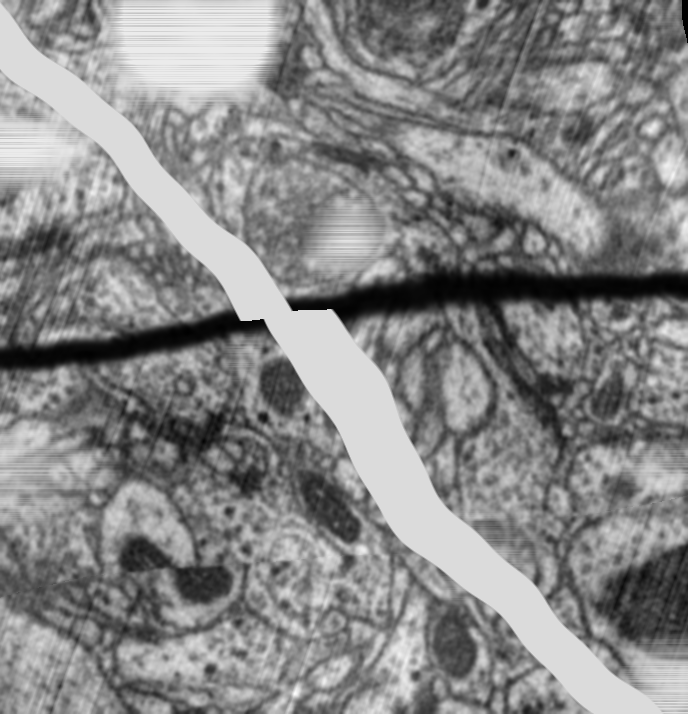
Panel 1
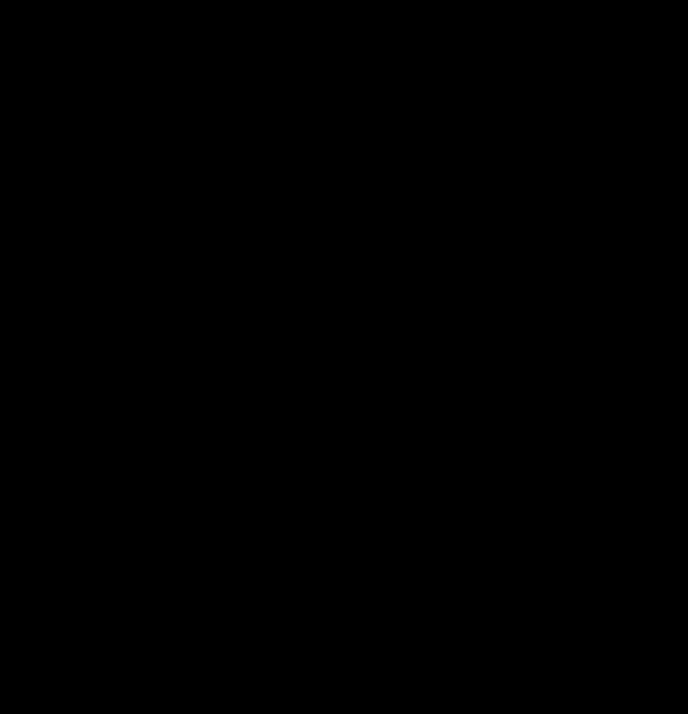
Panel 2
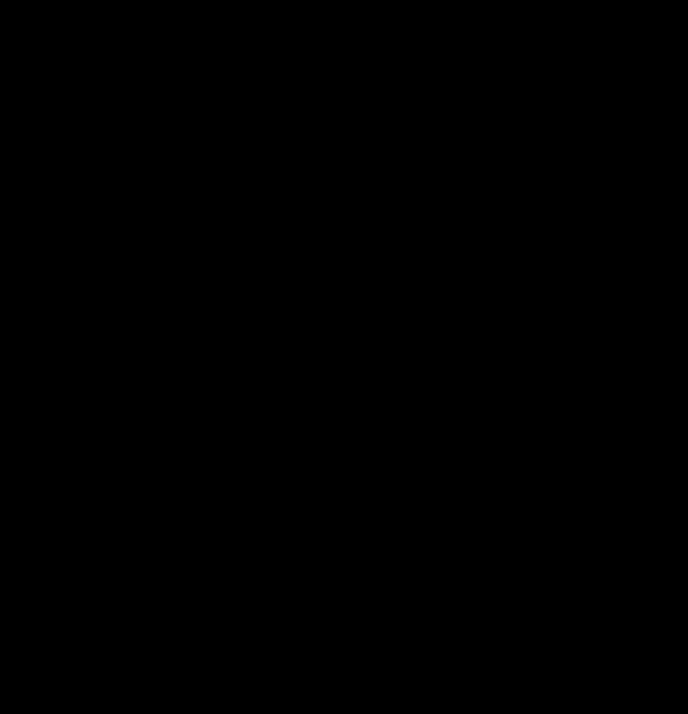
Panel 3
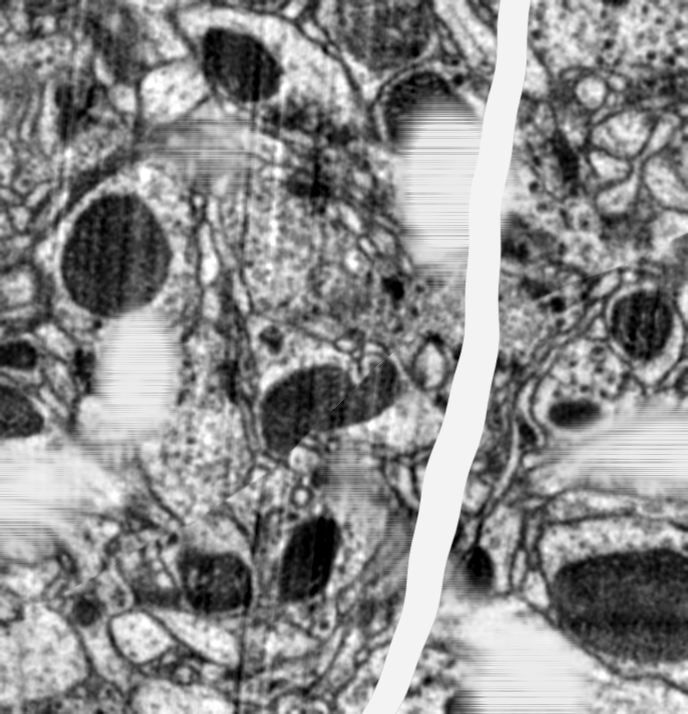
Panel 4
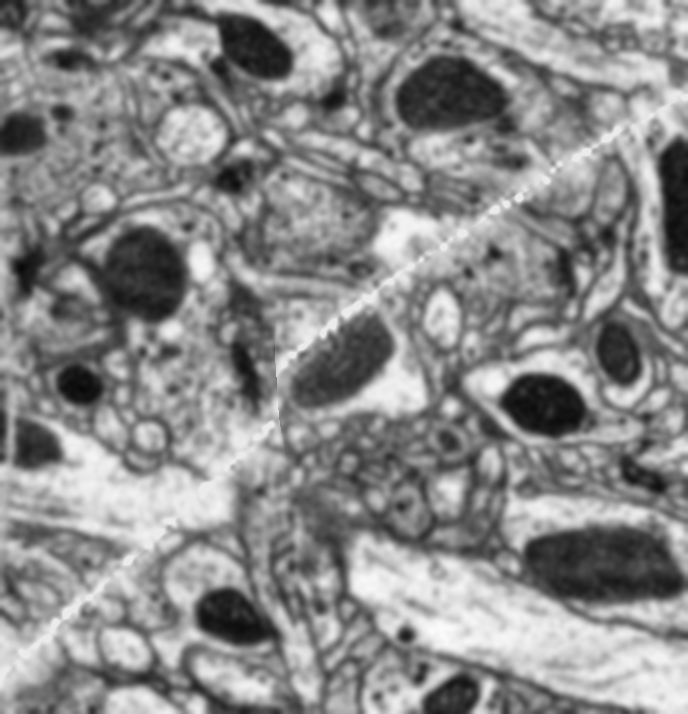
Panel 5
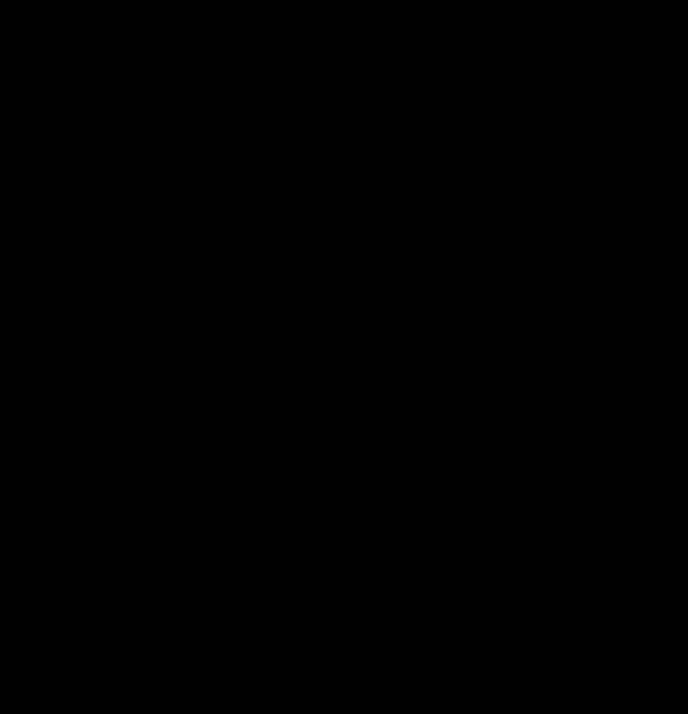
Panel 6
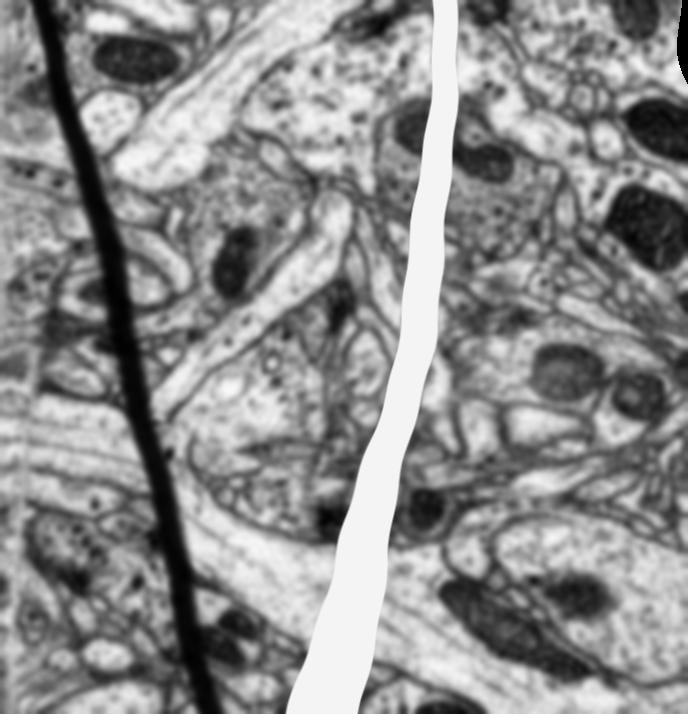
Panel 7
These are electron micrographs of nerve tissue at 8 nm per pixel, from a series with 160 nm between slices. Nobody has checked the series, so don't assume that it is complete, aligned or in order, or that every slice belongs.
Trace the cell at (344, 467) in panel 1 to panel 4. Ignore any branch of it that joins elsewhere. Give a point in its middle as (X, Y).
(472, 494)

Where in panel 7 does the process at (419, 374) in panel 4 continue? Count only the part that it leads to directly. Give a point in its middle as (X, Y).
(366, 367)

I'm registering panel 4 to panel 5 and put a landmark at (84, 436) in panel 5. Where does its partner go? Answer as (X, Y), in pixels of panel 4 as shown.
(42, 404)

